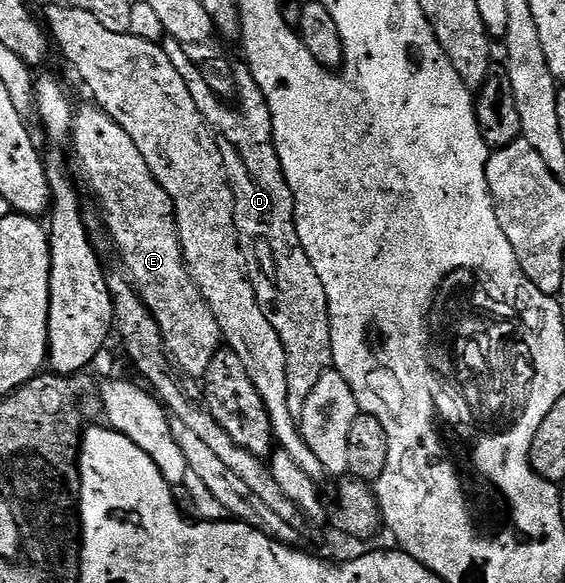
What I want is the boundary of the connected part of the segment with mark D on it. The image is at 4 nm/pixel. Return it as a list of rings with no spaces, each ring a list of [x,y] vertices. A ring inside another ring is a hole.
[[[166,38],[161,42],[162,49],[168,54],[172,66],[180,73],[180,78],[188,86],[188,94],[192,94],[192,102],[200,110],[200,114],[210,125],[218,137],[218,148],[222,151],[226,173],[234,195],[234,221],[238,231],[238,245],[246,263],[246,275],[249,276],[256,298],[260,302],[260,310],[264,310],[264,318],[272,322],[272,330],[280,334],[280,342],[284,342],[284,354],[288,354],[288,406],[292,414],[301,417],[304,402],[308,402],[308,394],[312,394],[316,382],[334,363],[332,354],[332,334],[330,333],[330,311],[328,298],[324,294],[324,282],[316,274],[312,262],[308,262],[308,254],[304,246],[300,246],[300,238],[294,225],[294,191],[284,178],[284,170],[280,166],[280,158],[274,149],[272,134],[272,114],[266,105],[260,86],[256,86],[256,78],[252,78],[250,65],[245,62],[235,63],[232,68],[232,79],[238,96],[238,112],[234,108],[225,108],[223,101],[204,82],[200,70],[184,54],[180,42]]]

